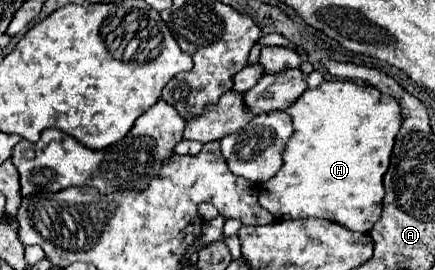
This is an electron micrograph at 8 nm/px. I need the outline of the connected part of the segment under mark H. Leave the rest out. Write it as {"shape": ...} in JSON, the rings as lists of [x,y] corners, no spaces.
{"shape":[[[332,80],[322,82],[314,90],[306,90],[286,112],[292,118],[294,132],[282,152],[282,168],[276,172],[274,178],[260,186],[260,204],[270,210],[276,220],[314,216],[338,222],[344,228],[356,232],[368,232],[382,216],[382,176],[388,170],[394,138],[398,134],[398,128],[402,126],[398,102],[368,84]]]}

